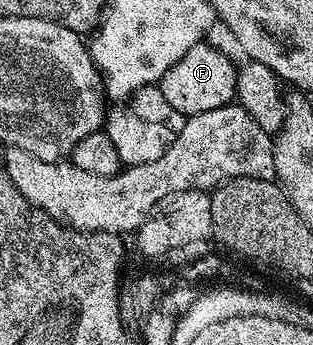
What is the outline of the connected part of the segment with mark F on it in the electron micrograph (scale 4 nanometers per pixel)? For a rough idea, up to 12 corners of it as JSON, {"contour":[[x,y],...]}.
{"contour":[[209,42],[160,79],[185,118],[236,100],[237,65]]}

